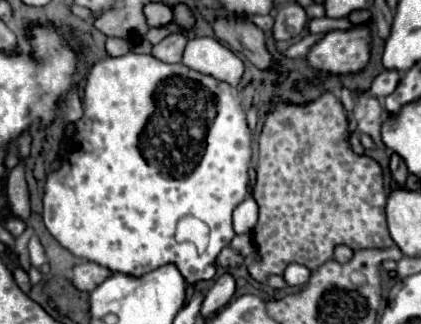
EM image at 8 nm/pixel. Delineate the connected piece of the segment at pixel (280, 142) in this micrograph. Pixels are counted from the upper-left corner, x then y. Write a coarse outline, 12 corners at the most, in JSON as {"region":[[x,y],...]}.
{"region":[[339,99],[259,137],[249,275],[387,249],[381,167]]}

